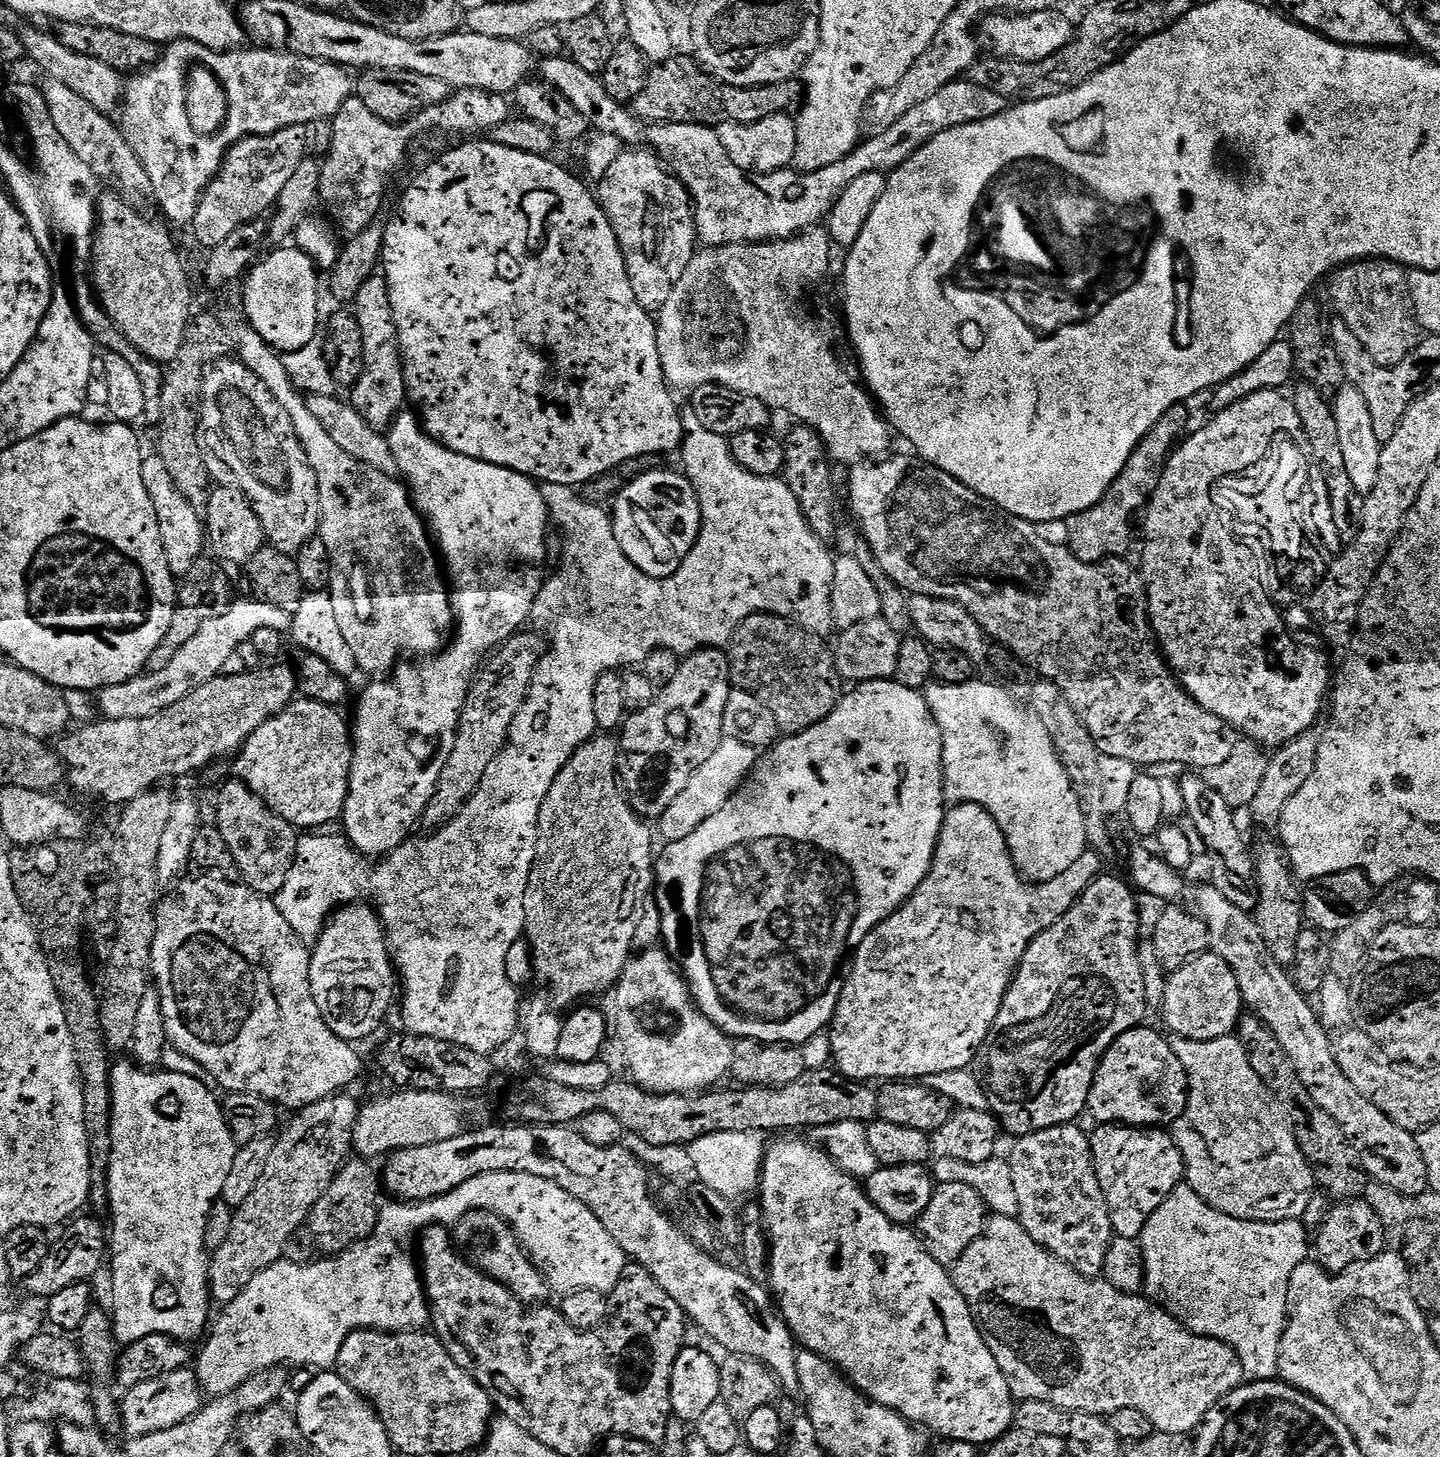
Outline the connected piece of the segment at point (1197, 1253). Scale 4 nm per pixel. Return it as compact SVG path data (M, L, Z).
M1187 1186L1175 1188L1170 1194L1170 1198L1166 1198L1166 1202L1162 1202L1162 1206L1158 1206L1158 1210L1154 1210L1154 1214L1146 1222L1144 1232L1138 1241L1144 1267L1143 1291L1155 1303L1167 1310L1171 1316L1183 1317L1184 1327L1189 1328L1192 1332L1197 1332L1200 1336L1210 1336L1215 1340L1222 1340L1229 1344L1238 1354L1238 1362L1242 1362L1242 1370L1249 1381L1275 1380L1280 1374L1282 1338L1288 1325L1290 1278L1294 1278L1294 1270L1298 1270L1298 1266L1307 1264L1310 1260L1310 1232L1307 1232L1302 1225L1300 1220L1239 1220L1238 1217L1219 1212L1217 1208L1211 1208L1193 1188Z

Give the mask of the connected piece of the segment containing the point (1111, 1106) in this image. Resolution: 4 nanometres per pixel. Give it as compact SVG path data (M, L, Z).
M1149 1026L1126 1030L1106 1050L1100 1059L1094 1082L1088 1088L1087 1111L1092 1112L1097 1125L1122 1124L1125 1126L1168 1126L1175 1122L1186 1110L1188 1101L1188 1075L1178 1060L1173 1045L1164 1041L1163 1031L1155 1032Z

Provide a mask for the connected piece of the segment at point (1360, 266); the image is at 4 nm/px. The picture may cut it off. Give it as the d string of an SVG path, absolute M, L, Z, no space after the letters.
M1354 260L1344 264L1327 277L1328 304L1336 311L1335 319L1345 324L1360 343L1364 355L1377 368L1395 369L1403 365L1405 358L1416 348L1422 339L1422 329L1412 313L1412 297L1410 295L1410 276L1401 265L1391 260Z

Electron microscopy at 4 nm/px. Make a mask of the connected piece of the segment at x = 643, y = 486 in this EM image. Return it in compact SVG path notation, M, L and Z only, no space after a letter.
M656 468L653 472L642 473L637 480L630 481L621 490L616 505L611 505L610 515L618 546L638 571L655 579L665 579L674 574L674 570L678 570L680 563L690 554L700 533L700 500L696 497L692 481L680 470L663 472Z

